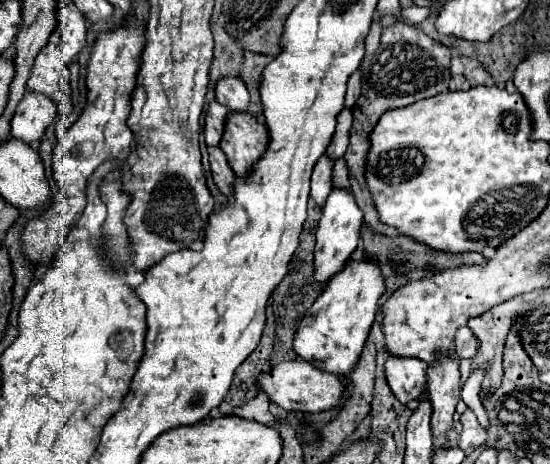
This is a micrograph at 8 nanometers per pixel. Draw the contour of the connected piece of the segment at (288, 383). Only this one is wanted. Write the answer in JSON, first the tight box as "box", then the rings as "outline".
{"box":[257,360,345,414],"outline":[[[293,360],[293,362],[281,362],[273,366],[269,374],[259,374],[257,376],[259,388],[269,396],[271,402],[279,404],[285,410],[293,412],[303,412],[303,414],[315,414],[323,412],[329,408],[335,408],[345,392],[345,384],[341,376],[335,376],[331,372],[325,372],[307,360]]]}

